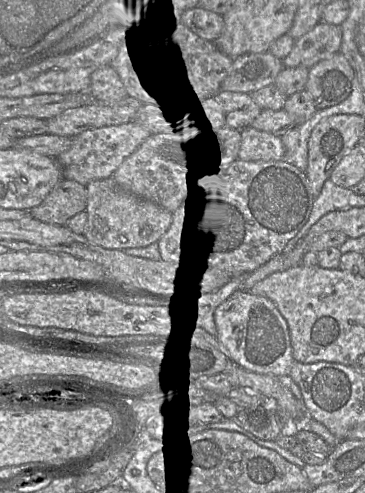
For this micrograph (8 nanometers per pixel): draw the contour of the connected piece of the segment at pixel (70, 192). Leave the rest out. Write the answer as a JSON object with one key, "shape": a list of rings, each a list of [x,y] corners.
{"shape":[[[62,180],[30,213],[42,222],[67,225],[76,214],[86,211],[87,188],[74,180]]]}

